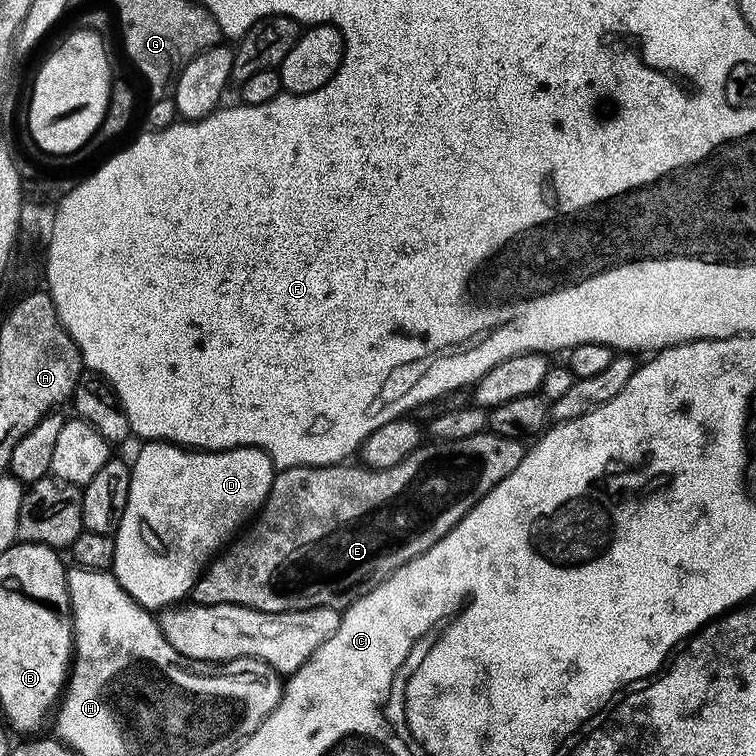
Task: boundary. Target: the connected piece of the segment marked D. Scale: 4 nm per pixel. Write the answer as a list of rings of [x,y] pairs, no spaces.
[[[148,442],[143,447],[144,449],[137,454],[136,461],[133,459],[130,464],[128,501],[126,502],[126,510],[122,514],[122,522],[116,527],[114,533],[116,549],[114,550],[114,562],[110,571],[115,576],[116,581],[124,587],[126,594],[130,594],[132,600],[137,600],[140,605],[149,610],[167,610],[179,605],[191,593],[200,573],[208,567],[213,557],[233,539],[234,533],[241,527],[239,524],[244,519],[247,521],[249,518],[255,517],[263,508],[264,499],[270,494],[274,465],[272,459],[261,448],[225,448],[222,452],[205,452],[167,442]]]

